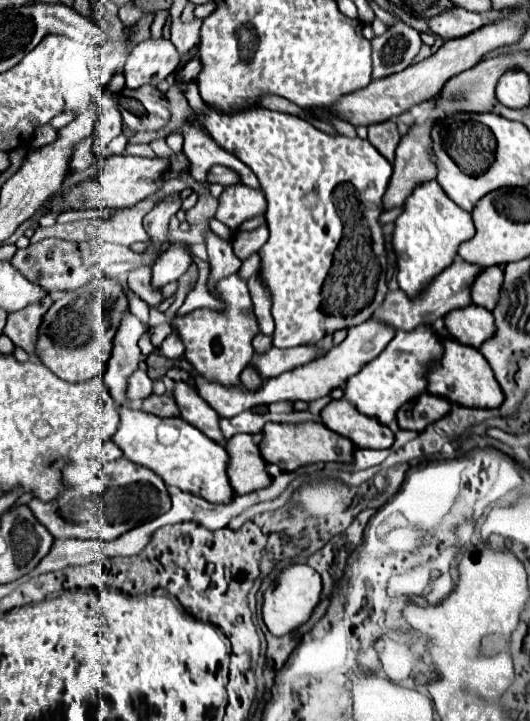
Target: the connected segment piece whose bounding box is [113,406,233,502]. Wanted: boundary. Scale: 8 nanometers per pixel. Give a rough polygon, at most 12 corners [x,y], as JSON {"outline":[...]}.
{"outline":[[117,406],[113,442],[165,484],[233,498],[229,456],[181,416]]}

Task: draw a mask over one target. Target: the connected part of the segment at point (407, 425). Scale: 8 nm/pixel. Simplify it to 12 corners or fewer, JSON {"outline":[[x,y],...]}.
{"outline":[[423,392],[401,408],[397,424],[421,432],[449,412],[445,398]]}

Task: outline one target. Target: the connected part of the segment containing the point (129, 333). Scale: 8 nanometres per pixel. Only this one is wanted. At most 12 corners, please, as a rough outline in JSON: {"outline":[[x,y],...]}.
{"outline":[[125,312],[103,378],[125,404],[127,378],[139,366],[137,342],[147,330]]}

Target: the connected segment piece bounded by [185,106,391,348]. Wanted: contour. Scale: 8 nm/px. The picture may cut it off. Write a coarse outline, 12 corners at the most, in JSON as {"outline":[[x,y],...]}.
{"outline":[[263,106],[185,120],[267,198],[273,346],[387,294],[373,144]]}

